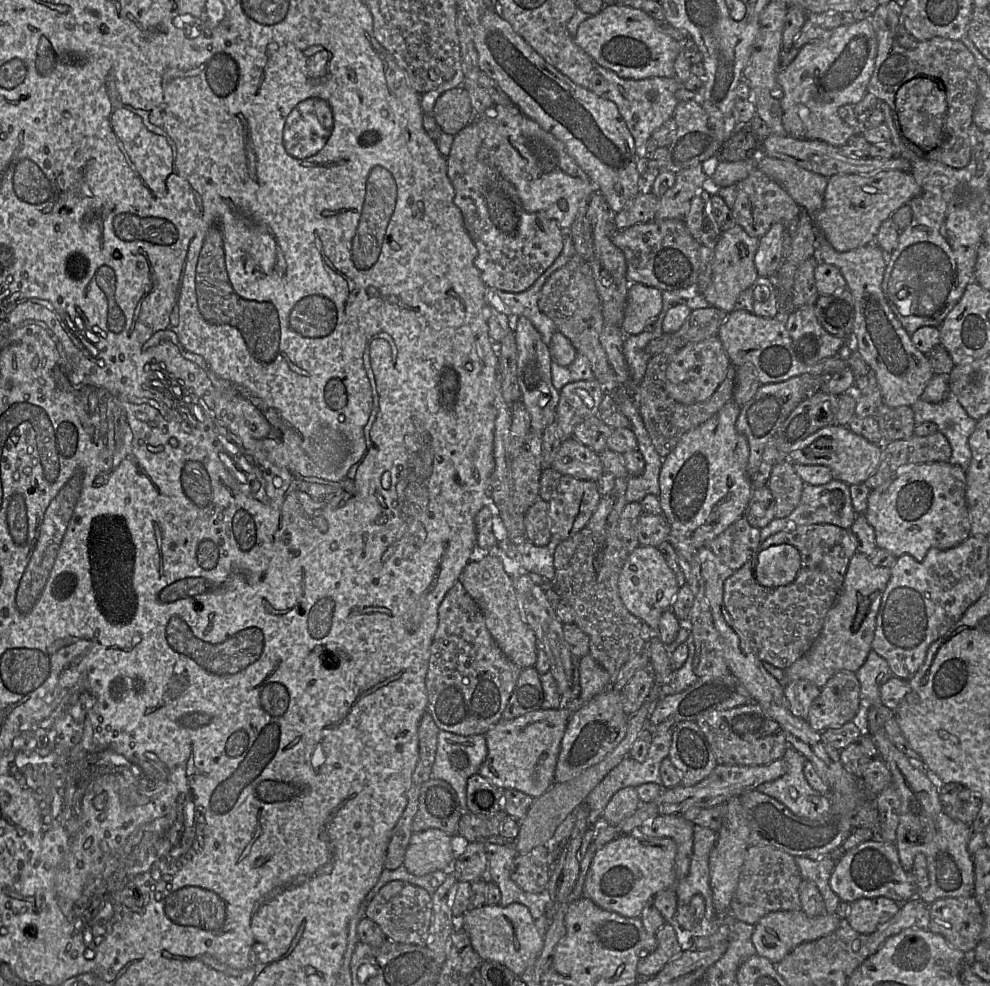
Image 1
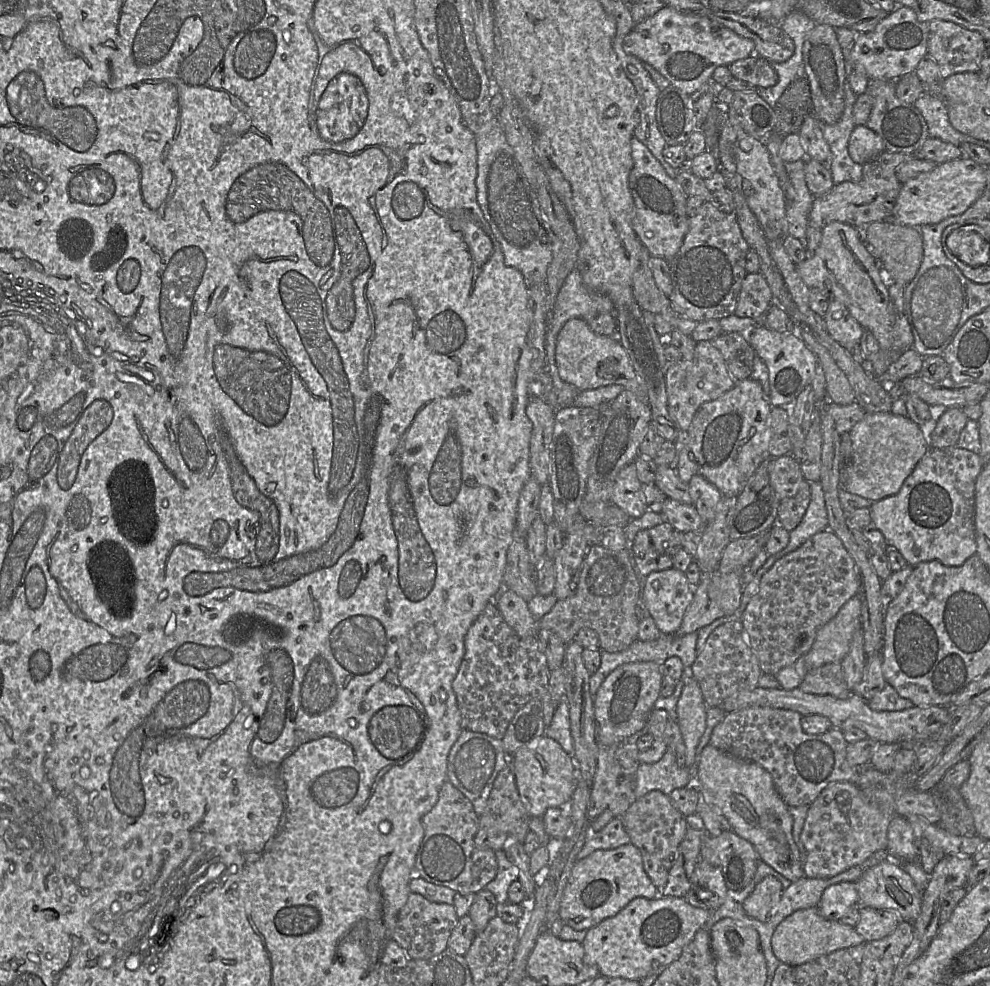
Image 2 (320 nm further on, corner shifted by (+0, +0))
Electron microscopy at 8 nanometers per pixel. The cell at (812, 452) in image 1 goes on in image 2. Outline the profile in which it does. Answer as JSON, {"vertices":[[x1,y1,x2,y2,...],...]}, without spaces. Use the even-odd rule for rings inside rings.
{"vertices":[[866,413,850,431,851,453,840,470,840,488,872,502,897,494,928,451,926,431,907,416]]}

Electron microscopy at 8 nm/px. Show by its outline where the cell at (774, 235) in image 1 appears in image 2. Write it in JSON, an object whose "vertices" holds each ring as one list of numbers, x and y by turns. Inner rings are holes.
{"vertices":[[886,151,863,164,860,182,843,182,834,185,826,194,814,198,808,225,822,229,832,221,839,221,859,229,873,222,892,221,896,200,902,185,896,176,896,168,913,158,916,158,915,154]]}

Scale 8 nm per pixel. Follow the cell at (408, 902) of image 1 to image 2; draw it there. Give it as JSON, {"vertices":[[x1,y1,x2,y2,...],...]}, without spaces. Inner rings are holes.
{"vertices":[[411,892,398,914,391,938,411,959,429,959,448,948,449,937,458,921,453,904,431,902,422,895]]}

